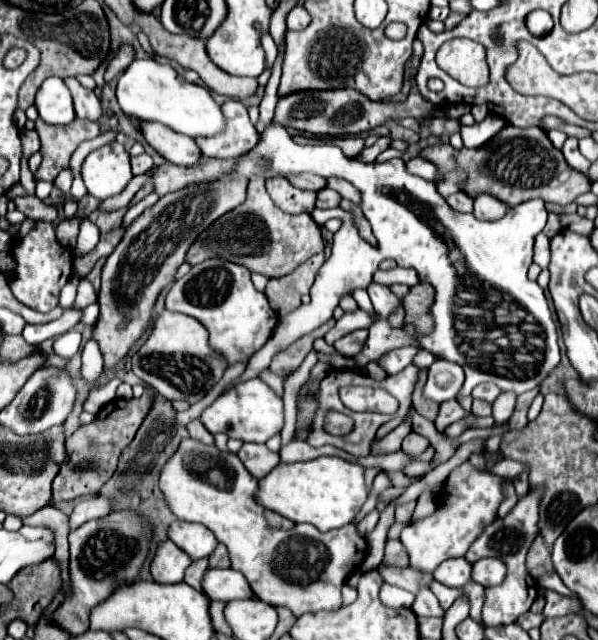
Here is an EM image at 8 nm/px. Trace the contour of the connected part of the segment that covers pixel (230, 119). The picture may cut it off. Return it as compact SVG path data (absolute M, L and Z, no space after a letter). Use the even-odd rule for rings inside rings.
M228 99L220 107L224 111L226 127L220 135L196 139L200 153L204 157L238 157L248 153L260 137L250 123L246 107L236 99Z

